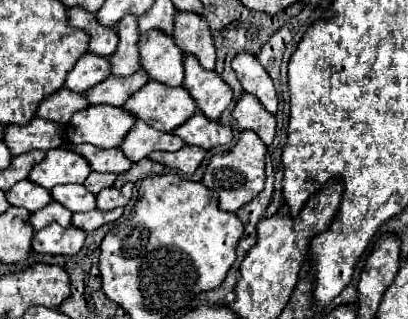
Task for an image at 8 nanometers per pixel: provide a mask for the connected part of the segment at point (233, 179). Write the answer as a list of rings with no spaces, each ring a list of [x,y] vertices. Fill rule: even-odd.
[[[244,130],[240,134],[240,140],[232,146],[232,150],[218,152],[212,156],[210,164],[206,166],[202,182],[210,190],[218,192],[220,208],[224,212],[236,212],[238,208],[248,204],[264,188],[264,180],[266,180],[264,178],[264,156],[266,156],[266,146],[252,130]]]

